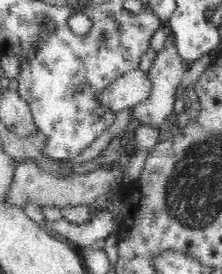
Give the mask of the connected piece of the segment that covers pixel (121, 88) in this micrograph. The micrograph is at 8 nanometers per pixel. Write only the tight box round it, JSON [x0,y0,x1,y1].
[98,69,152,112]

